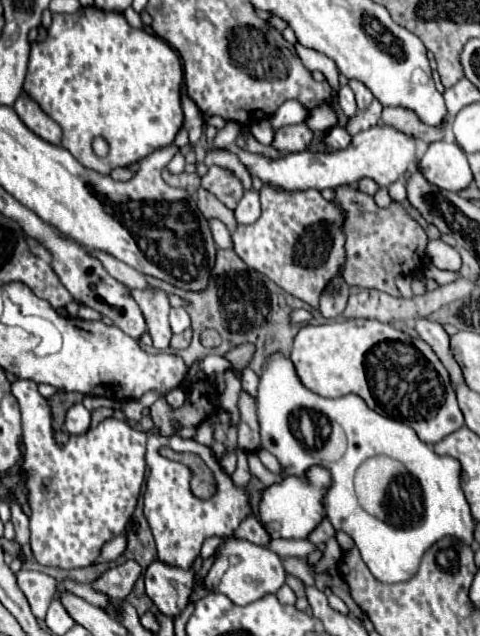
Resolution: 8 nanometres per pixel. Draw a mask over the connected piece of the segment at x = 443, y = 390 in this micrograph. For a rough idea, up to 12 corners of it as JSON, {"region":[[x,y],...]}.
{"region":[[388,323],[306,325],[290,357],[434,445],[464,425],[432,347]]}

